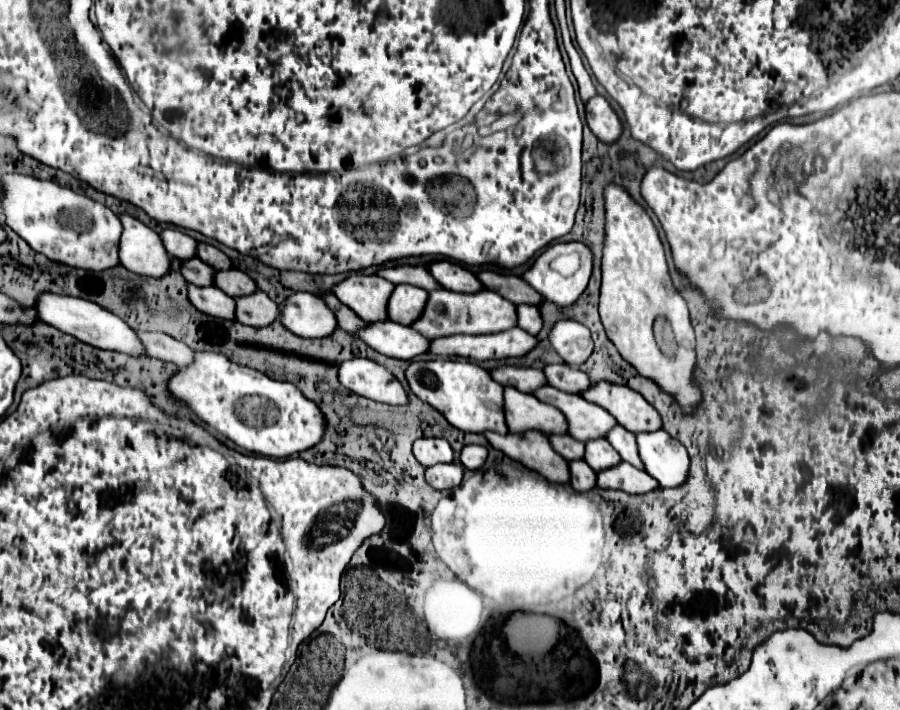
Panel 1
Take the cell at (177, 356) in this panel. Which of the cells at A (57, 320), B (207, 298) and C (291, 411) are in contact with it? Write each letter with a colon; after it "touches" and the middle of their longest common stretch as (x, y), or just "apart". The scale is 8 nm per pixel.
A: touches (139, 341)
B: apart
C: touches (189, 362)

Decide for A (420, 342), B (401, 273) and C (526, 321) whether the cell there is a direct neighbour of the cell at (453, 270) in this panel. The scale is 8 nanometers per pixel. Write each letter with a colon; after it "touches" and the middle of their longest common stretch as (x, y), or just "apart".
A: apart
B: touches (432, 276)
C: apart

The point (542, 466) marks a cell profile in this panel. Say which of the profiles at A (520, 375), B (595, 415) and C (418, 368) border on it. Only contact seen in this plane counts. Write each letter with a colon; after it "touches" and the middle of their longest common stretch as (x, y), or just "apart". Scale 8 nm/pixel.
A: apart
B: apart
C: touches (496, 432)

